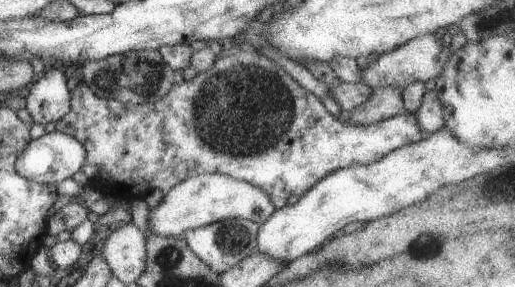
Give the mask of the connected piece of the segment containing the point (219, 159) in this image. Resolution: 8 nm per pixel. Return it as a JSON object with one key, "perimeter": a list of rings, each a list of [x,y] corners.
{"perimeter":[[[239,50],[239,52],[233,55],[217,58],[209,70],[196,73],[195,77],[191,80],[173,84],[173,86],[169,88],[169,92],[167,92],[161,100],[157,98],[155,102],[134,105],[123,104],[113,99],[97,98],[97,96],[87,88],[87,84],[81,82],[81,84],[76,84],[73,90],[71,90],[69,108],[67,112],[55,122],[54,128],[55,131],[72,136],[81,142],[85,149],[85,160],[80,170],[88,178],[90,184],[100,189],[103,193],[112,195],[116,200],[125,199],[129,202],[131,198],[144,198],[152,190],[161,190],[162,193],[165,193],[174,184],[177,184],[177,182],[181,182],[187,177],[192,177],[194,174],[215,173],[229,176],[229,178],[233,178],[233,180],[247,182],[247,184],[251,184],[251,186],[257,186],[259,190],[264,190],[265,194],[269,196],[271,204],[274,204],[277,209],[285,206],[285,202],[287,202],[289,196],[295,194],[295,196],[300,197],[304,192],[307,192],[313,184],[319,182],[323,176],[327,176],[327,174],[333,172],[333,170],[339,170],[339,168],[345,168],[345,166],[355,166],[355,164],[359,164],[359,166],[363,166],[363,164],[373,164],[373,162],[381,160],[385,154],[394,148],[419,142],[419,140],[423,140],[425,137],[417,124],[414,114],[404,111],[385,120],[367,124],[367,126],[353,126],[353,124],[349,124],[349,122],[343,122],[343,120],[335,118],[335,115],[331,115],[327,112],[325,106],[321,104],[321,100],[319,100],[317,96],[307,92],[307,90],[295,82],[283,68],[280,68],[277,64],[269,60],[269,58],[258,54],[255,50],[246,52],[245,50]]]}

